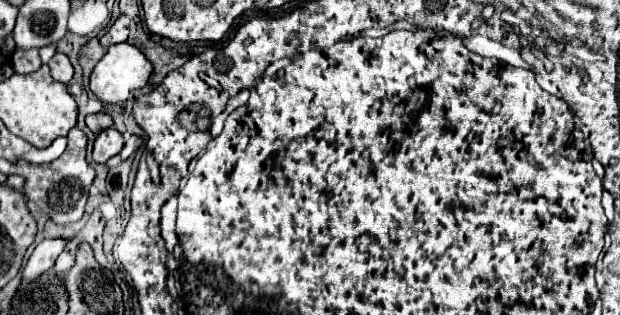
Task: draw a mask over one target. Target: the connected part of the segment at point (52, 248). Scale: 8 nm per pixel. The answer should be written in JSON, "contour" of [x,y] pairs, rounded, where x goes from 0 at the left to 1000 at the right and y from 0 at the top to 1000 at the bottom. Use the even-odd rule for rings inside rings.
{"contour":[[[73,759],[66,765],[53,810],[44,829],[44,848],[37,854],[37,892],[56,892],[66,867],[73,867],[79,848],[89,841],[89,822],[105,790],[108,759]]]}

